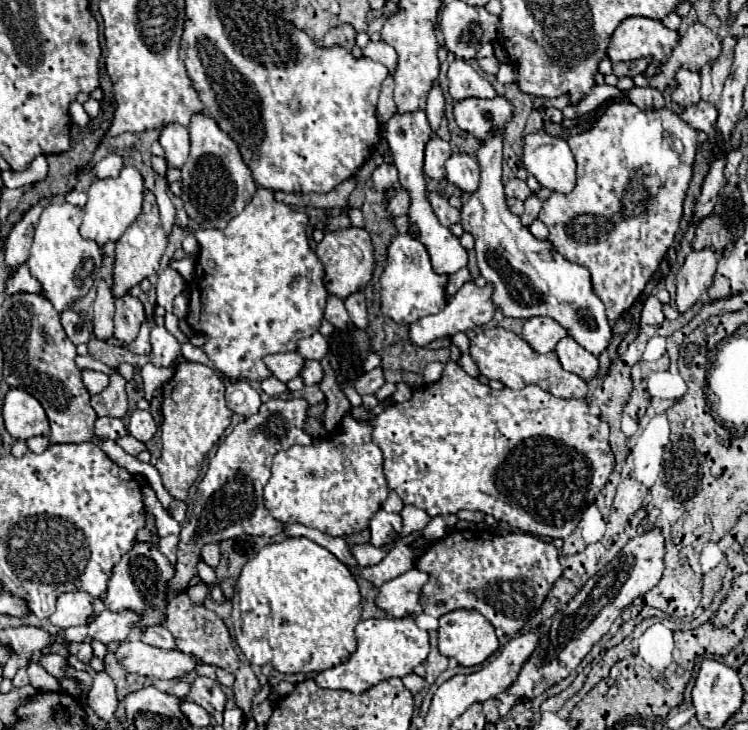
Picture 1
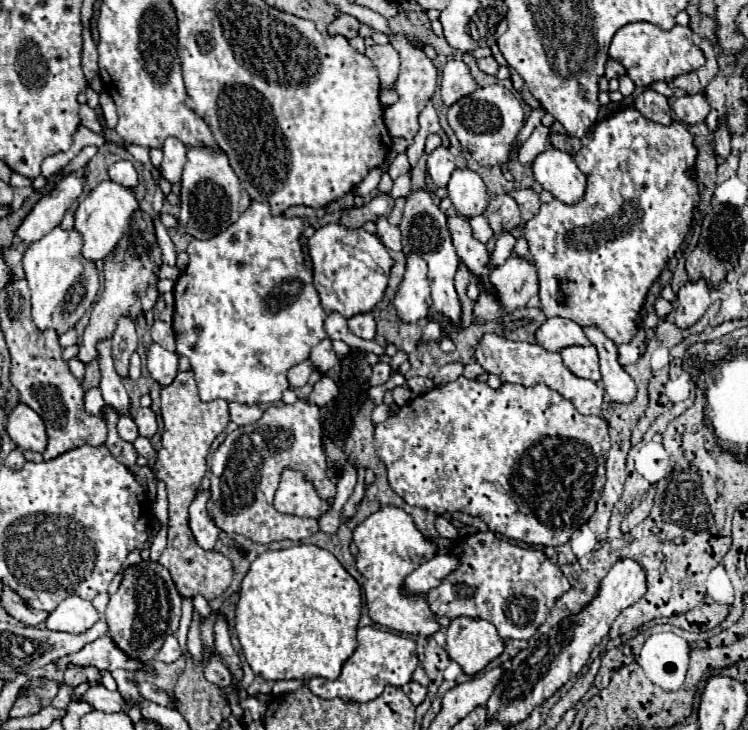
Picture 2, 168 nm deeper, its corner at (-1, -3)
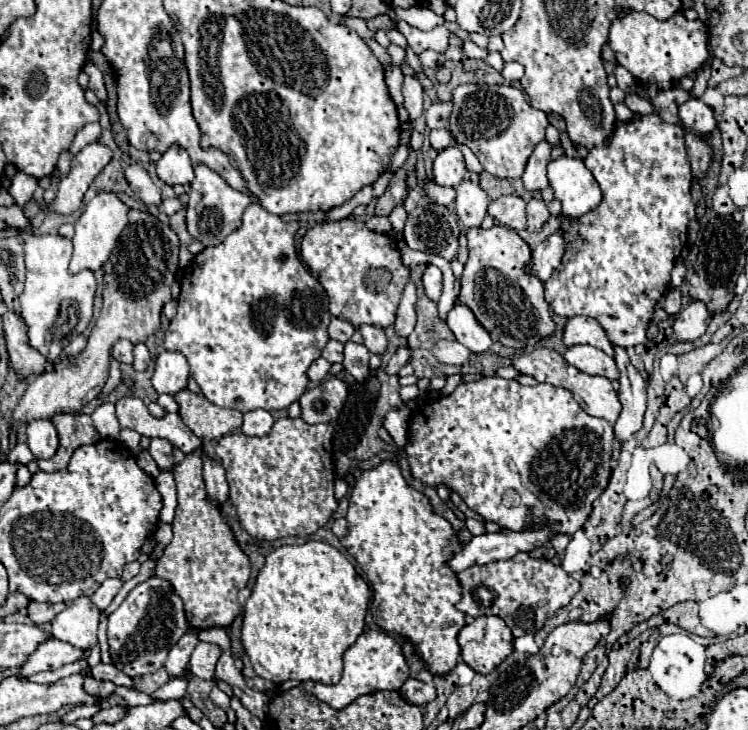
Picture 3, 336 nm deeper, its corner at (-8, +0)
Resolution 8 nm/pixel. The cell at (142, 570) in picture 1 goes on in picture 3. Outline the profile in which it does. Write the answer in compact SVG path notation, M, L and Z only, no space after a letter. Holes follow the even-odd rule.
M149 577L139 583L117 611L109 615L107 639L113 665L129 677L141 677L155 673L163 667L169 649L179 641L179 637L189 629L183 601L173 593L169 581L159 577Z

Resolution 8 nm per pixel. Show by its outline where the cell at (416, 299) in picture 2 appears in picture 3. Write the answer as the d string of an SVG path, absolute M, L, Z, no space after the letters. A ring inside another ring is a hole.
M427 265L425 273L423 273L423 285L425 285L427 297L437 303L441 297L441 289L443 289L443 277L435 265Z

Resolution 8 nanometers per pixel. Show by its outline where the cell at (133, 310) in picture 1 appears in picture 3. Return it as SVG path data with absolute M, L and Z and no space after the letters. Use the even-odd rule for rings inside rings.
M119 339L113 345L111 355L121 363L133 363L133 343L127 339Z

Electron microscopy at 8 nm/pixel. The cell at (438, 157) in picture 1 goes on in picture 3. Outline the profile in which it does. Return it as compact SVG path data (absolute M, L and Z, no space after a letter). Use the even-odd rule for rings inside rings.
M455 145L443 149L433 163L433 179L443 187L457 187L465 179L465 173L463 153Z

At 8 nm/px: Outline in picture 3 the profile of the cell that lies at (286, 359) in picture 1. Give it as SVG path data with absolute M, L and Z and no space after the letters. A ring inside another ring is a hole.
M319 357L317 361L311 363L311 367L309 367L309 371L307 371L307 377L309 377L313 383L321 383L323 379L327 379L329 369L331 369L331 363L327 363L323 357Z

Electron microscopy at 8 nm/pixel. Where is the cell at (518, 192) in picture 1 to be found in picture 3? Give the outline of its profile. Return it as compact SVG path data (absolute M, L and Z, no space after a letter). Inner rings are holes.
M531 199L527 203L527 231L541 231L541 227L549 221L549 211L543 201Z

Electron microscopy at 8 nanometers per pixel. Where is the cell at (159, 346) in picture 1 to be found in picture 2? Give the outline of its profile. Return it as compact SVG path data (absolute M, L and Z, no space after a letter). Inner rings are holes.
M152 342L148 348L148 372L156 382L168 386L178 372L178 356L174 352L168 352L160 344Z

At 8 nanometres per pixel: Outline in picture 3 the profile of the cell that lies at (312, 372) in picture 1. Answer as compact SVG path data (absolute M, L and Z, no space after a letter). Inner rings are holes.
M325 379L321 385L305 391L299 397L301 419L305 423L333 423L347 399L347 385L337 379Z

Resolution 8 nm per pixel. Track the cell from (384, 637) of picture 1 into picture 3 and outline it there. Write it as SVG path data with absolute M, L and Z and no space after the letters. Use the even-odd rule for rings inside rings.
M383 631L361 633L357 637L357 641L343 653L343 665L345 665L345 669L343 669L341 681L337 685L321 685L315 681L305 681L301 687L309 695L315 695L319 701L323 701L335 709L343 709L361 695L385 691L385 689L397 691L405 683L405 679L409 677L409 667L401 655L399 643Z

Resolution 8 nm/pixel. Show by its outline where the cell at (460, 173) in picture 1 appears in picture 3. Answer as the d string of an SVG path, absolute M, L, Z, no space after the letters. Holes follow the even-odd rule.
M465 179L457 187L457 199L455 199L455 213L465 229L479 227L483 217L487 215L489 197L487 193L473 181Z

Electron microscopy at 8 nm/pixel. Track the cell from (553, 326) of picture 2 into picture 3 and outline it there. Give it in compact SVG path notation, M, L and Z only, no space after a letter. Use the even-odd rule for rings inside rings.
M573 317L567 321L565 333L563 333L563 343L567 347L589 343L589 345L605 351L611 357L615 355L615 345L607 339L607 333L603 331L603 327L599 327L599 323L595 323L595 319L587 319L587 317Z

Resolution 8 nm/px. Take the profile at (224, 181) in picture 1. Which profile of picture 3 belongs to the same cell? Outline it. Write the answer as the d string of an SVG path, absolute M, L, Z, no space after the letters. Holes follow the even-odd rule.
M197 165L187 205L187 229L205 247L215 247L223 243L229 233L241 227L241 215L249 203L251 199L247 195L231 189L215 171L207 169L205 165Z

